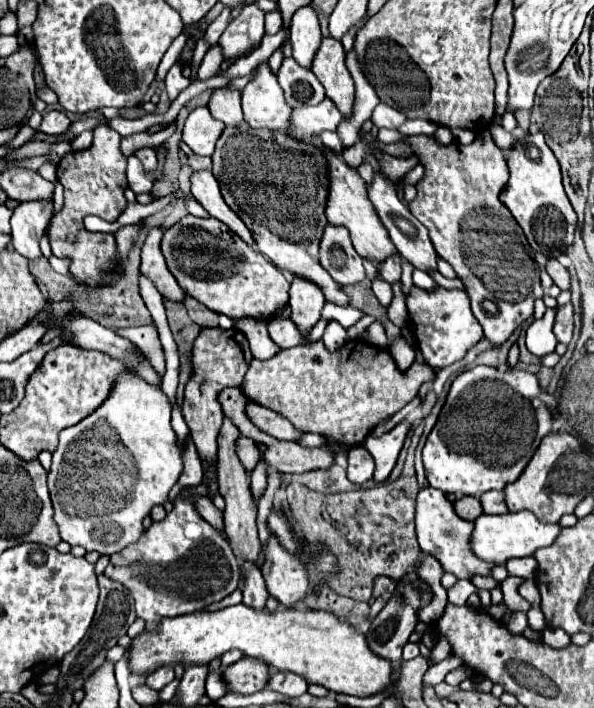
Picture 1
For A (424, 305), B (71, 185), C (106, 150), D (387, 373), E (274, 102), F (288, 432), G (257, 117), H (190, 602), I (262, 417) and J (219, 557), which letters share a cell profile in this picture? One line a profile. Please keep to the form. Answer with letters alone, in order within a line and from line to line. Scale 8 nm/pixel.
A
B C
D
E G
F I
H J

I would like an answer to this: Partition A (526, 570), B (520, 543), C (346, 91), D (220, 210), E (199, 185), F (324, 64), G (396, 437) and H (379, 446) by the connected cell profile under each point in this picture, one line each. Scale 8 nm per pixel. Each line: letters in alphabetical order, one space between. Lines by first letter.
A
B
C F
D E
G H

